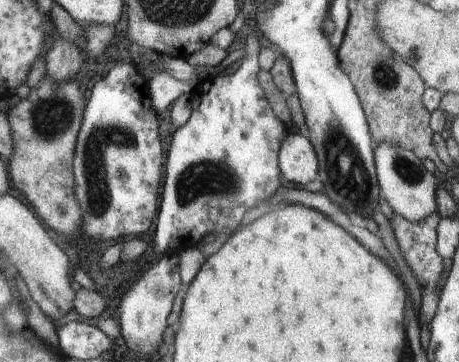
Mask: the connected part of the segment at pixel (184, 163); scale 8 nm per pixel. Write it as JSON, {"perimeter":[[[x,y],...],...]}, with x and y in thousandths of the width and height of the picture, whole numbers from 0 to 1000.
{"perimeter":[[[525,99],[523,113],[534,113],[529,130],[536,152],[514,199],[455,213],[427,232],[414,326],[401,348],[379,362],[362,431],[353,558],[336,641],[333,677],[346,710],[423,682],[449,646],[471,641],[477,649],[488,641],[503,649],[525,627],[527,599],[545,575],[586,555],[612,517],[606,423],[617,387],[627,376],[630,348],[597,315],[566,232],[564,149],[575,113],[566,99],[549,99]]]}

